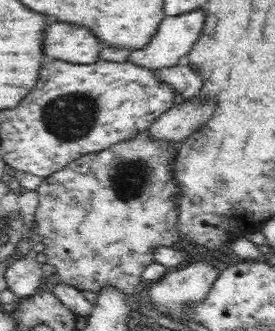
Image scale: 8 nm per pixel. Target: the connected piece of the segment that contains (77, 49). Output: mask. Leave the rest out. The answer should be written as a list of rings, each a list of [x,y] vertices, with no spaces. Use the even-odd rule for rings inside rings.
[[[54,22],[46,28],[44,52],[46,56],[72,64],[93,64],[101,60],[98,38],[88,28],[66,22]]]

